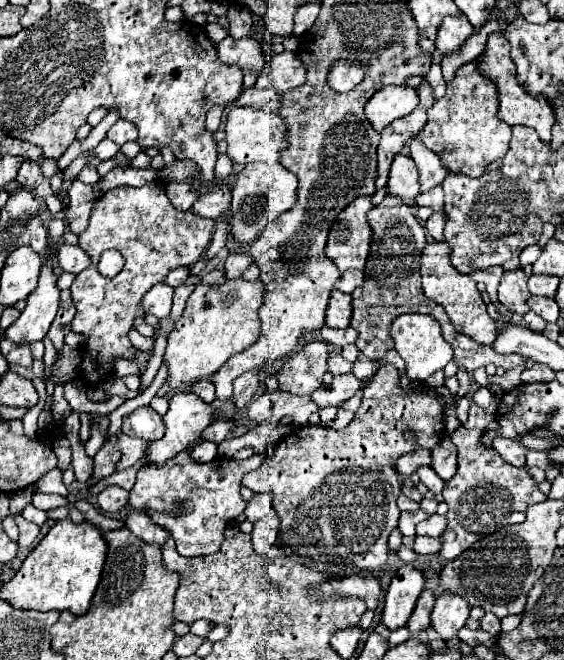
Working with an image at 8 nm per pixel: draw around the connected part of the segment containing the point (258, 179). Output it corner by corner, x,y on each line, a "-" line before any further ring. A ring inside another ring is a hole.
252,162
246,164
244,170
238,174
238,180
232,188
232,226
230,226
230,234
236,242
248,244
254,238
258,238
258,234
262,234
262,228
266,228
266,224
270,220
274,220
278,214
290,210
294,206
296,200
296,186
298,186
298,178
288,172
280,162
276,164
268,164
268,162

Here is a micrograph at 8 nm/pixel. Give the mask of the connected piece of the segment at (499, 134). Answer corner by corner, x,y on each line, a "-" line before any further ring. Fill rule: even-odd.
468,62
460,66
454,80
448,82
444,98
434,102
428,112
428,122
420,132
420,138
432,152
442,158
448,170
478,178
490,162
502,158
508,152
512,128
498,120
496,98
498,92
494,92
494,84
490,84
490,80
486,80
472,62

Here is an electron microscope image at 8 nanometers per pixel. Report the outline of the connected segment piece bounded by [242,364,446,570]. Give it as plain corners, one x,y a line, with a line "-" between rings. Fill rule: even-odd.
384,364
370,382
362,388
362,400
352,422
342,430
330,430
326,426
302,426
292,434
282,438
272,452
266,454
260,468
248,472
242,478
242,486
258,492
272,490
274,506
280,518
280,540
288,554
308,558
312,562
328,562
334,566
348,566
360,570
380,570
388,558
388,538
374,538
376,530
388,530
388,534
398,526
400,510
396,498
400,496
400,474
394,468
402,454
414,450
414,444
402,438
402,432
410,428
416,432
418,444
424,448
434,448
442,436
444,428
444,408
436,398
436,392
404,392
400,388
398,370
392,364

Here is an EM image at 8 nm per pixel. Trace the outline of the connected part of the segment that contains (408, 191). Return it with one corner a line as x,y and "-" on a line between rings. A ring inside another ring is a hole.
404,154
394,156
386,188
388,188
388,194
398,196
402,202
412,202
420,194
418,170
410,156
404,156

